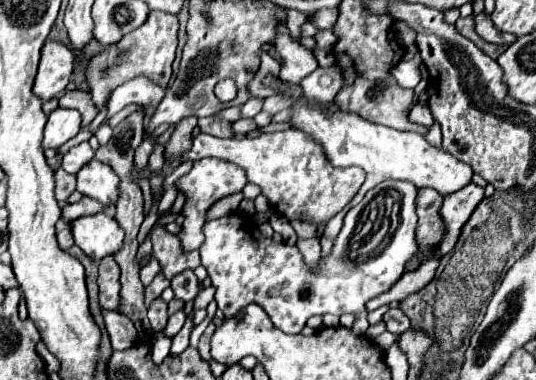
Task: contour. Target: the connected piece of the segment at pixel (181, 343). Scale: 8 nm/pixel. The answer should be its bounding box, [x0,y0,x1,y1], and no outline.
[171,308,195,354]

